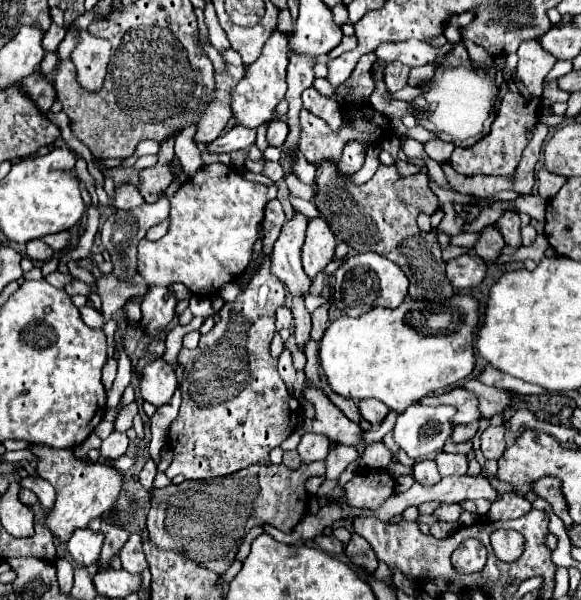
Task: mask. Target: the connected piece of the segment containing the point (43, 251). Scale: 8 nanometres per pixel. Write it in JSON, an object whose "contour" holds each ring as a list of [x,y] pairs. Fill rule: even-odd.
{"contour":[[[40,239],[28,241],[26,243],[26,253],[28,253],[28,257],[32,261],[48,261],[54,255],[54,251],[44,241],[40,241]]]}

